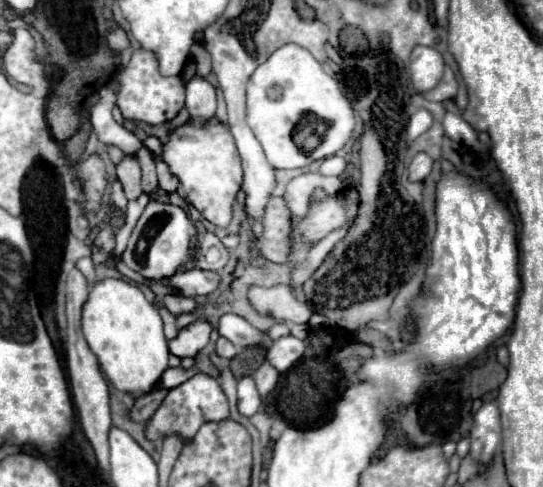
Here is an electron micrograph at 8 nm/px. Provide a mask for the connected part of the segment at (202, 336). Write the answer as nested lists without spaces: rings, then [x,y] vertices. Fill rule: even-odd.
[[[197,320],[179,330],[179,334],[169,340],[169,352],[177,358],[195,358],[209,344],[211,324],[207,320]]]

